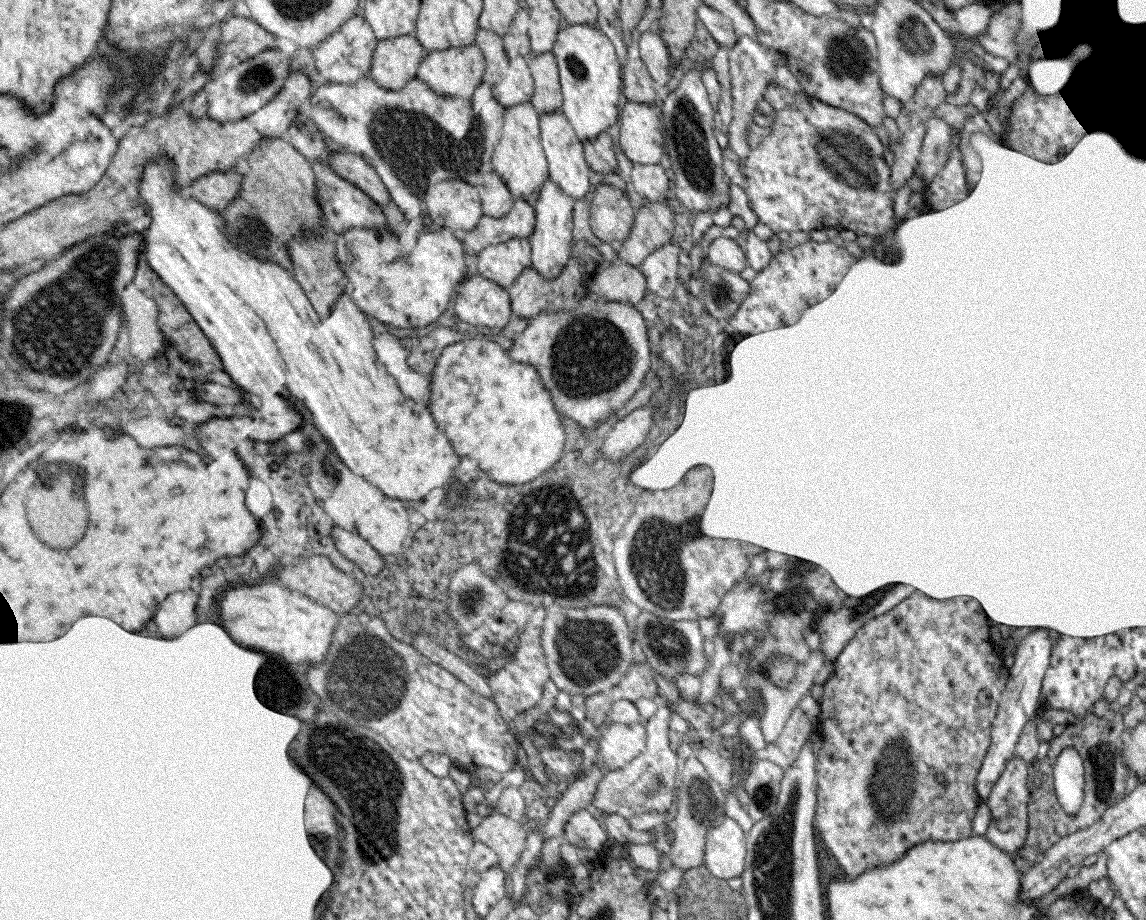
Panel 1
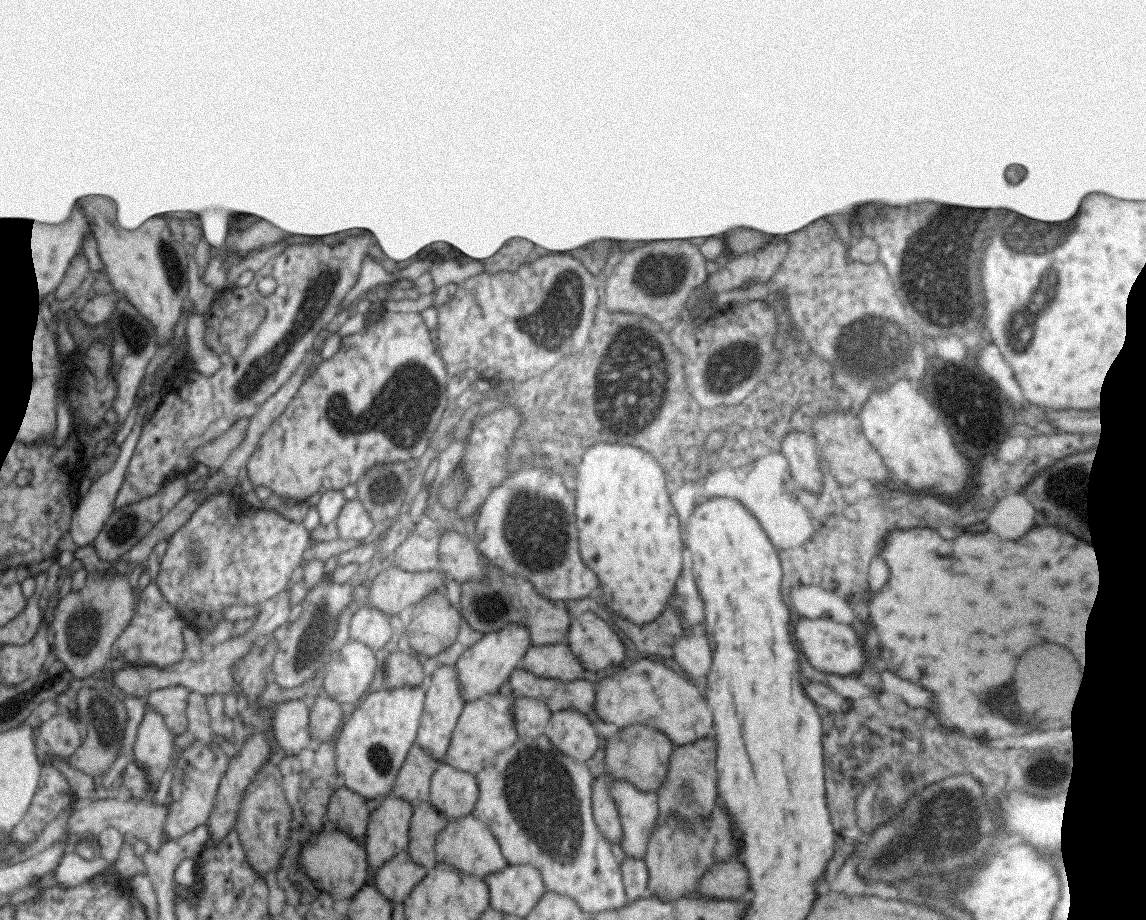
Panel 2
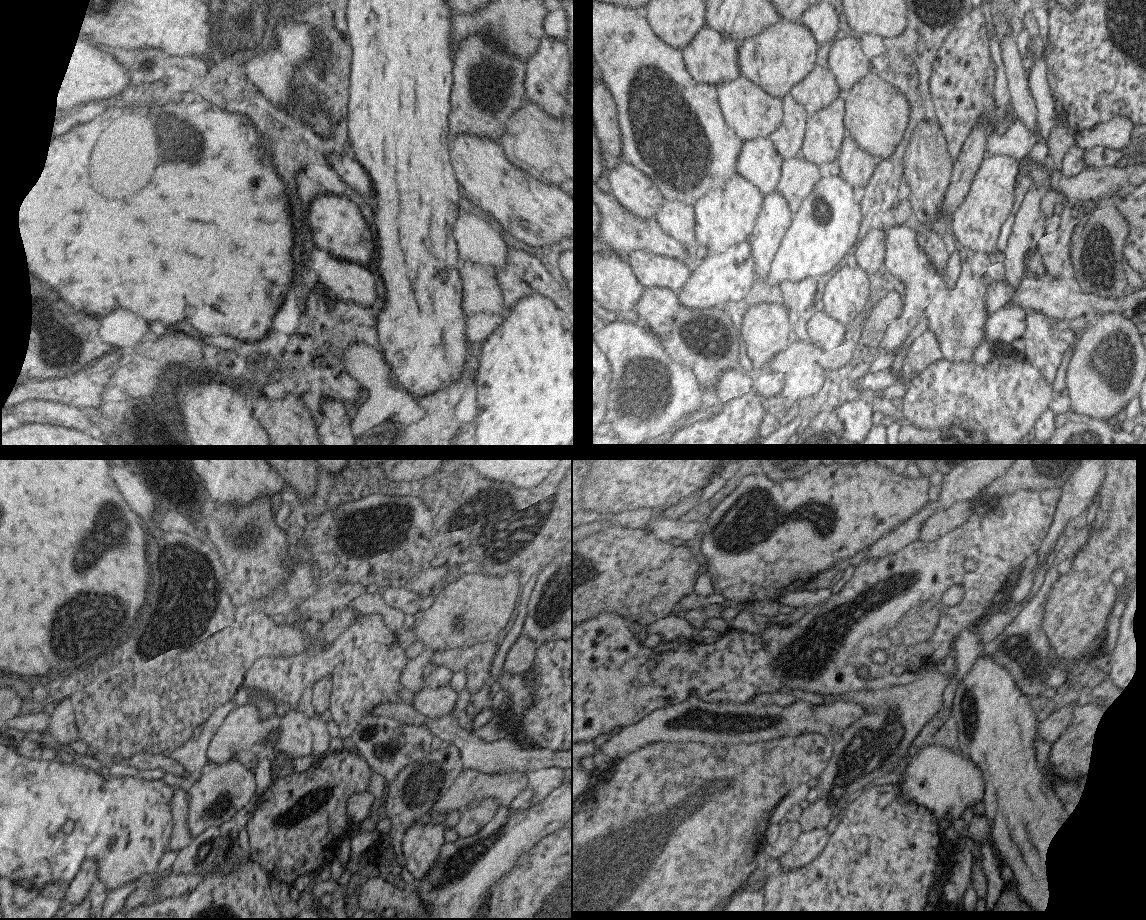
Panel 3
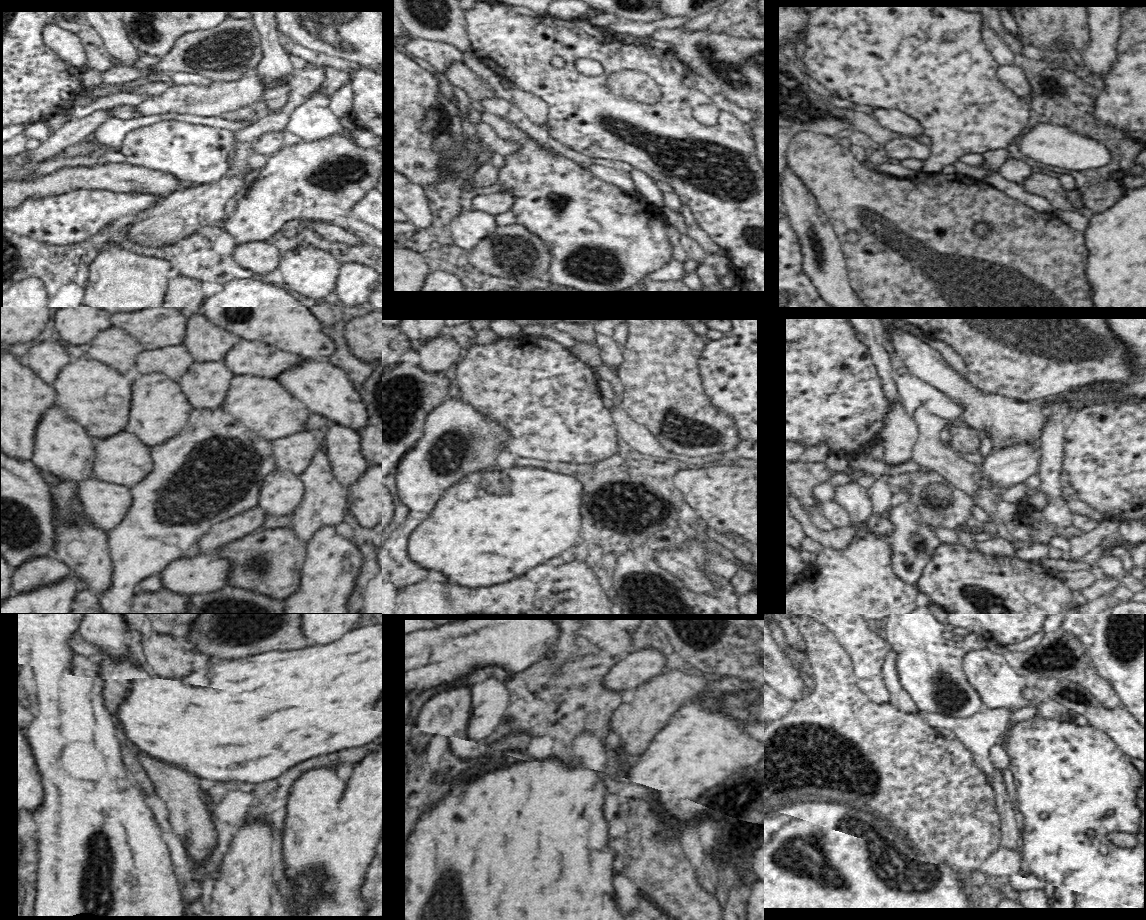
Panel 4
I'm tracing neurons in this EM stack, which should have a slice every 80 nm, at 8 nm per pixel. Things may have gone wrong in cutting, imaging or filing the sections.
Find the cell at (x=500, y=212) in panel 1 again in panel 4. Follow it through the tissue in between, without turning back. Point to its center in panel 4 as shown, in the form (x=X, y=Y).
(x=295, y=452)

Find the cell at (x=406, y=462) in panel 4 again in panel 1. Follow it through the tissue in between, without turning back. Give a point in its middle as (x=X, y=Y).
(x=597, y=357)

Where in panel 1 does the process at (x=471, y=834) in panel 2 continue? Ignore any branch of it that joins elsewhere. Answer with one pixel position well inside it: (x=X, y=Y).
(x=458, y=72)

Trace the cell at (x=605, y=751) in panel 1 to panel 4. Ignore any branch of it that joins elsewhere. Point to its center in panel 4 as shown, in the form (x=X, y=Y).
(x=853, y=497)

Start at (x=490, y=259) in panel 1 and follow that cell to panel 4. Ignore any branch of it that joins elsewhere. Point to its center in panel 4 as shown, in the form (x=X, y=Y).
(x=344, y=450)

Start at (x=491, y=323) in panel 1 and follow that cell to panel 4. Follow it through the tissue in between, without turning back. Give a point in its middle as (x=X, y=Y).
(x=373, y=497)

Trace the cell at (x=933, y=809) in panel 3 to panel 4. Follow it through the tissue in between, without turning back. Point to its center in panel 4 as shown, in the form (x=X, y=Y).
(x=783, y=20)

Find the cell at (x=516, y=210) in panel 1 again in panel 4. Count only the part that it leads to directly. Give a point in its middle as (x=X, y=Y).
(x=325, y=501)

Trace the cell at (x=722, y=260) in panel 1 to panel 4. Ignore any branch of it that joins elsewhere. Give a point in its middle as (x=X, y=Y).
(x=469, y=228)

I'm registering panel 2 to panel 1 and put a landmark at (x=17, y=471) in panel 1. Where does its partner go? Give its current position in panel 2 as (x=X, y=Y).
(x=1061, y=732)

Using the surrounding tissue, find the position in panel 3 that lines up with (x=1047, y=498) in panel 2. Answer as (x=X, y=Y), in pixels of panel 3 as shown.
(x=74, y=340)

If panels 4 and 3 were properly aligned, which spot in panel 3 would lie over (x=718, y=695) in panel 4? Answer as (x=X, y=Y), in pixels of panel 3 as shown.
(x=288, y=521)

